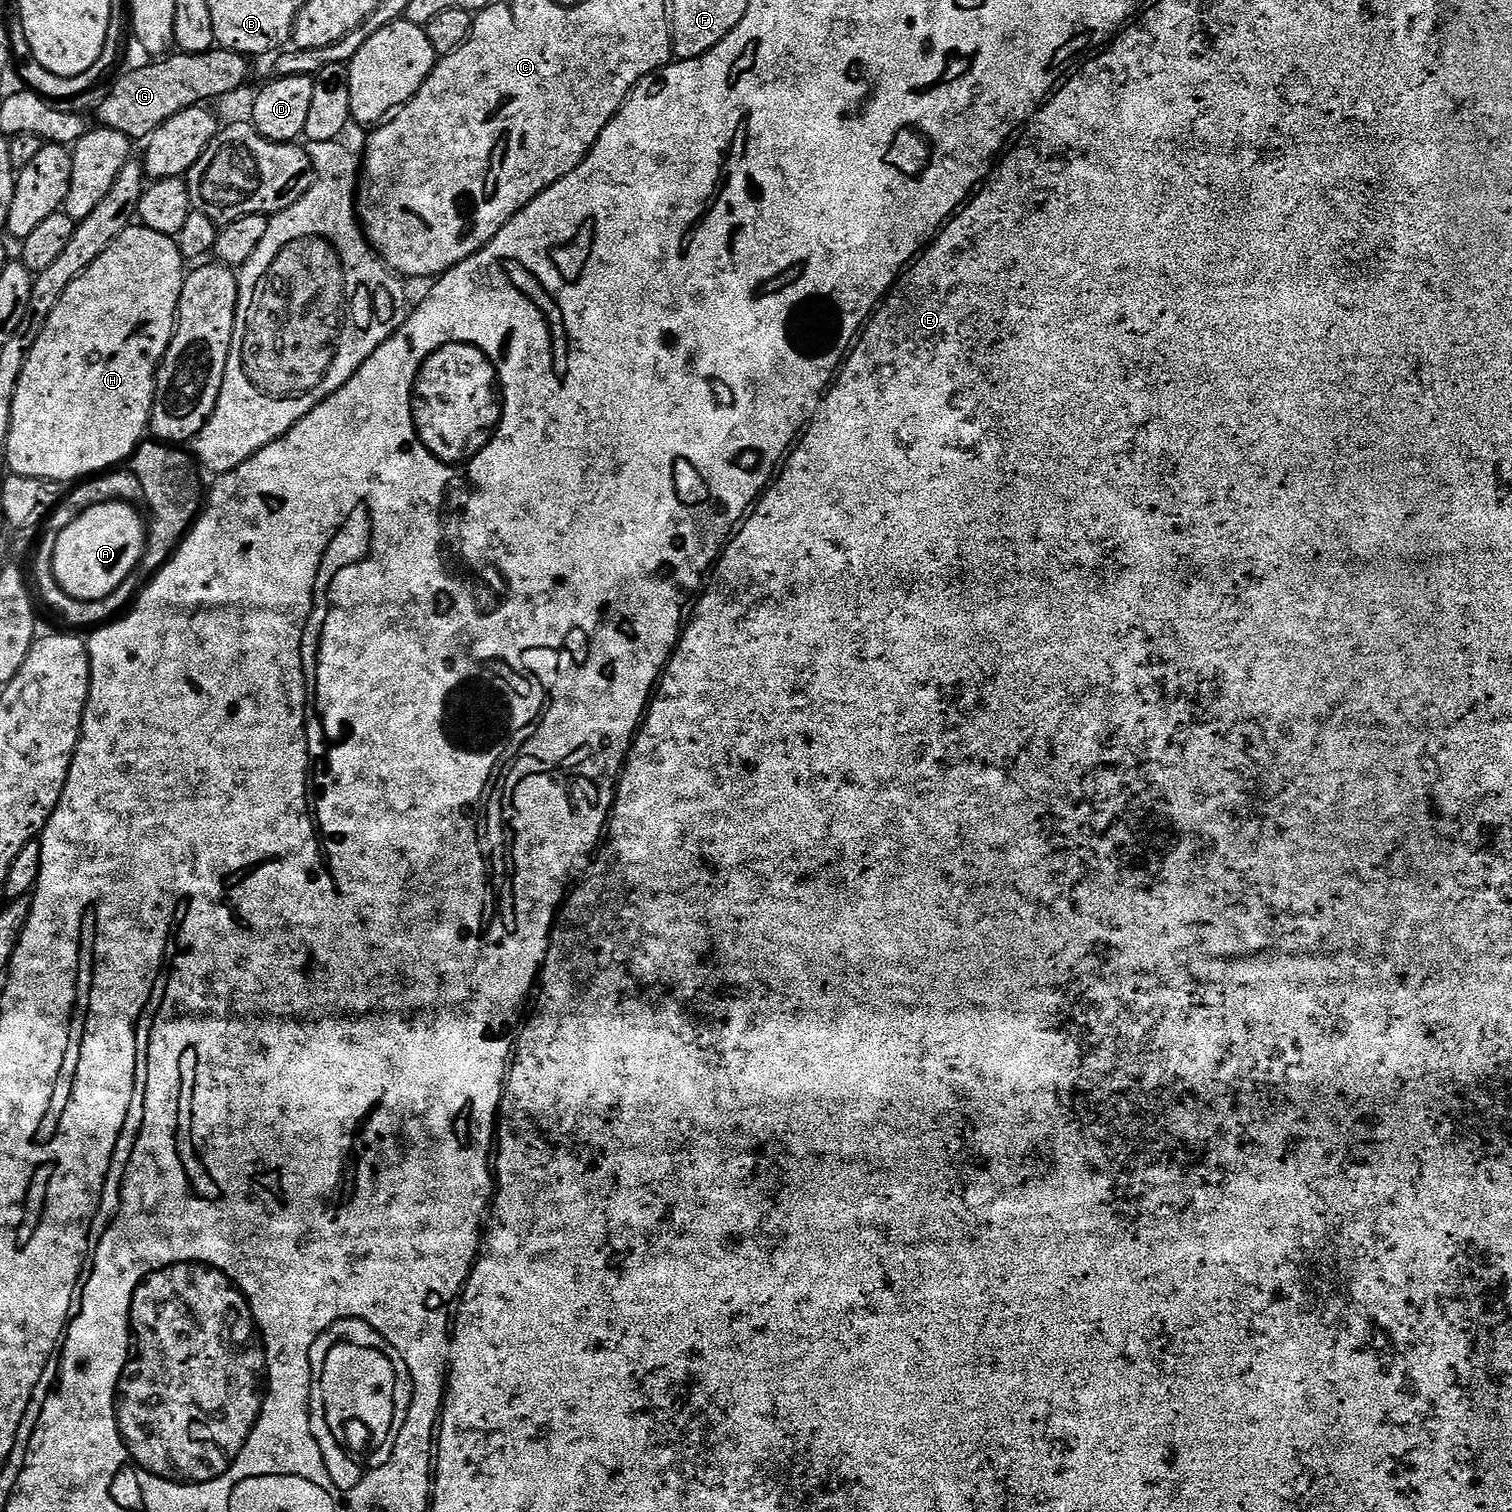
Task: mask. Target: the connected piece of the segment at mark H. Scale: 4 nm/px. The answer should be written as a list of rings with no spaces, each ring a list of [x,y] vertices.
[[[143,226],[127,228],[62,294],[58,306],[54,306],[54,314],[44,323],[42,334],[38,334],[38,342],[34,342],[34,350],[26,358],[26,366],[22,366],[22,378],[18,378],[18,394],[14,394],[14,414],[10,422],[10,442],[8,443],[8,466],[17,476],[29,476],[39,480],[55,480],[79,482],[91,478],[105,470],[115,469],[129,459],[138,445],[145,439],[152,418],[152,403],[156,393],[156,371],[164,360],[166,350],[176,331],[176,318],[180,311],[180,295],[186,275],[186,261],[180,255],[173,237],[158,234],[158,230],[150,230]]]

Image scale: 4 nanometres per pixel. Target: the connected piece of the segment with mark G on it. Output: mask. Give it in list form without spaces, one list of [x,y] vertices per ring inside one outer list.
[[[219,46],[202,54],[177,51],[148,63],[152,64],[126,73],[96,108],[96,116],[100,119],[97,121],[103,127],[118,130],[133,142],[147,141],[158,126],[174,118],[174,114],[182,114],[182,110],[207,105],[207,100],[220,100],[238,91],[254,72],[249,57]]]

